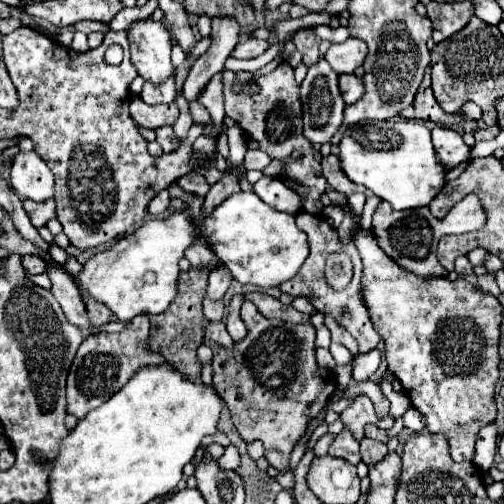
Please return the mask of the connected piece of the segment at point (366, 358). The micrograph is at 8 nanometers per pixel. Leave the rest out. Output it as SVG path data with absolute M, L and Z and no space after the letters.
M374 348L366 354L358 354L354 358L354 370L352 370L352 378L356 382L362 382L362 380L368 380L380 366L380 352Z

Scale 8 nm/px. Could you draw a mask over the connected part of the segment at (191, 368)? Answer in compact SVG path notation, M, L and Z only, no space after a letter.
M190 268L188 272L182 272L178 280L178 296L172 302L172 310L166 310L158 316L150 316L150 350L164 354L164 358L168 358L168 362L174 364L176 370L180 370L190 382L200 382L200 362L196 358L196 348L202 344L202 328L208 324L202 314L208 272L210 270L200 268Z

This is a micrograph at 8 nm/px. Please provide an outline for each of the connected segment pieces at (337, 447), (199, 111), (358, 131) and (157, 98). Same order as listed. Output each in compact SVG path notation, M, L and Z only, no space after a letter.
M342 430L342 432L334 438L334 442L332 442L330 448L328 448L328 454L332 454L332 456L340 456L340 458L348 460L348 462L354 464L354 466L360 462L358 444L356 444L356 440L352 438L350 430Z
M190 102L190 114L194 118L194 122L208 122L208 132L212 132L212 124L210 124L210 114L208 110L204 110L204 106L200 102Z
M392 118L350 126L340 142L340 162L352 182L364 184L394 210L428 206L444 190L448 174L448 168L436 156L430 130L420 120Z
M174 80L172 82L164 82L164 86L152 86L150 82L146 82L144 88L142 88L140 98L150 106L172 104L174 98L176 98L176 84L174 84Z

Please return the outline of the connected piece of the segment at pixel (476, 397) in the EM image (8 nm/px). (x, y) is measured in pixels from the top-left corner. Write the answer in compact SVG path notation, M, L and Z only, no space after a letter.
M358 228L352 236L356 240L356 248L362 256L362 264L364 264L364 276L362 276L362 288L364 288L364 300L368 302L368 312L370 312L370 318L376 326L376 330L380 332L382 340L384 340L384 354L386 354L386 360L388 360L388 368L394 372L394 376L400 380L406 396L410 398L412 406L424 416L426 420L426 430L430 434L446 434L448 436L448 442L450 442L450 454L452 454L452 460L454 462L464 462L464 460L470 460L472 454L474 454L474 442L476 442L476 436L480 432L480 428L492 424L496 420L496 400L494 400L494 388L496 388L496 382L498 382L498 364L500 364L500 356L498 356L498 340L500 340L500 320L502 320L502 306L500 302L494 298L494 296L488 296L488 294L480 294L472 282L468 280L454 280L450 282L448 278L420 278L400 266L396 266L396 262L388 260L388 256L384 254L384 250L380 250L380 246L376 246L376 240L370 236L370 234L364 234L362 228Z

